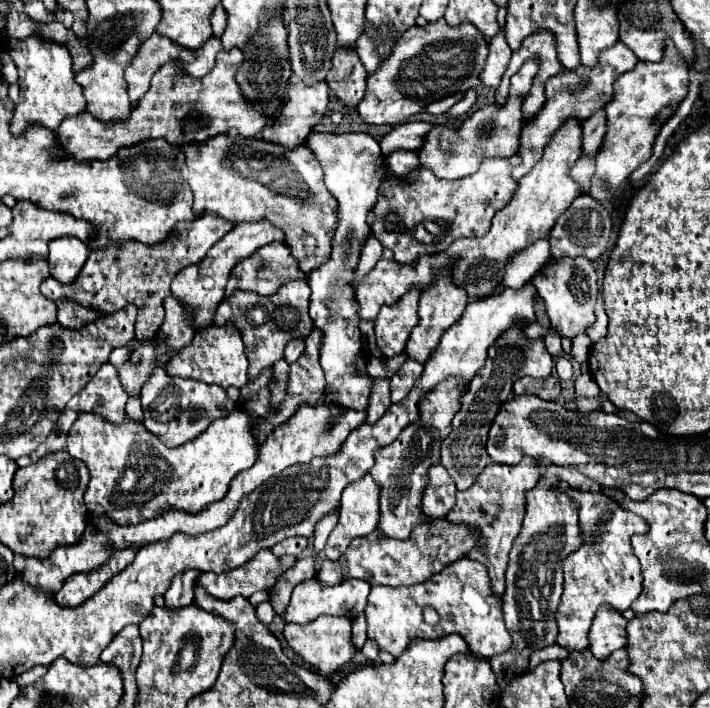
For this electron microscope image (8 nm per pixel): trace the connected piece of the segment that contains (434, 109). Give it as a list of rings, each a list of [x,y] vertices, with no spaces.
[[[452,94],[452,96],[448,96],[448,98],[444,98],[444,100],[440,100],[440,102],[432,102],[430,106],[426,106],[426,112],[430,114],[444,114],[456,104],[456,102],[460,102],[464,98],[464,94]]]

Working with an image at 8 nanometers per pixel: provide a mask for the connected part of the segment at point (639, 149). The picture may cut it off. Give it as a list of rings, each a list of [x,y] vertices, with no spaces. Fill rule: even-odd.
[[[666,42],[664,56],[660,62],[638,62],[634,70],[622,74],[616,80],[612,102],[608,110],[608,132],[604,136],[604,146],[596,156],[596,174],[592,176],[590,196],[594,200],[608,200],[612,192],[642,164],[650,158],[656,136],[662,124],[658,124],[658,114],[664,108],[678,108],[678,104],[688,94],[688,70],[684,56],[676,50],[674,42]]]

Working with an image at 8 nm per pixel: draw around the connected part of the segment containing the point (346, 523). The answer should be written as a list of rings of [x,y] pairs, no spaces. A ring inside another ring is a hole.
[[[370,474],[346,486],[342,494],[340,520],[332,530],[324,554],[328,560],[338,560],[352,538],[370,534],[378,522],[380,490]]]

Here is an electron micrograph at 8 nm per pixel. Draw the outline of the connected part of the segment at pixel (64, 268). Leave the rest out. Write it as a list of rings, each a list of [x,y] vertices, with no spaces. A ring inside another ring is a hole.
[[[62,236],[50,242],[50,274],[58,278],[58,282],[70,284],[74,282],[76,274],[82,270],[84,262],[88,258],[88,246],[72,236]]]

